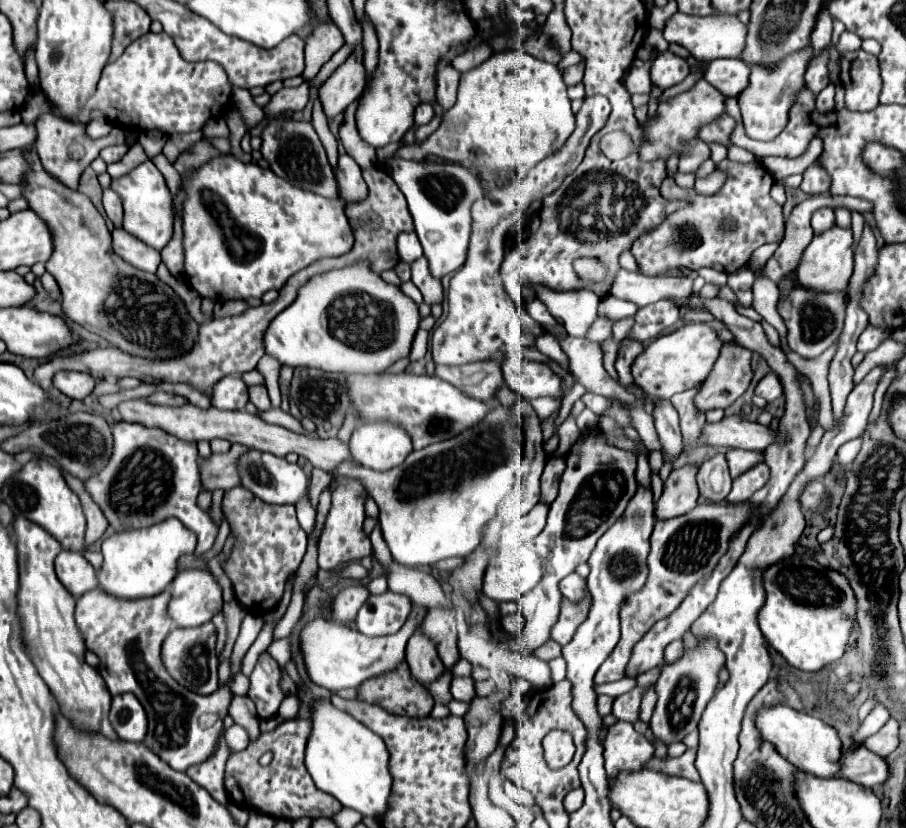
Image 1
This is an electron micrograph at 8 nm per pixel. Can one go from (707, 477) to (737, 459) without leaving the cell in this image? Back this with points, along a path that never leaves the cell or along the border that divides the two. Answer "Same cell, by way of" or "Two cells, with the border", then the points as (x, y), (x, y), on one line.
Two cells, with the border (724, 450), (726, 460), (729, 466), (729, 473), (733, 479)

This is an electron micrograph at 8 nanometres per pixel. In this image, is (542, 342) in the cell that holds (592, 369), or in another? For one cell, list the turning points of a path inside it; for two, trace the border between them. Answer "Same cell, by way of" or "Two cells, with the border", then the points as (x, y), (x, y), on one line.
Two cells, with the border (556, 338), (558, 344), (560, 345), (560, 348), (562, 348), (562, 350), (568, 355), (569, 369), (571, 374)

